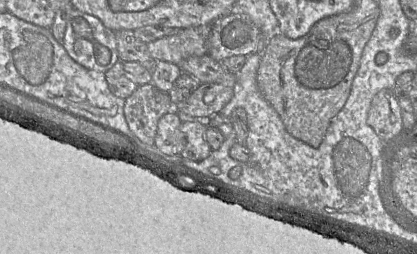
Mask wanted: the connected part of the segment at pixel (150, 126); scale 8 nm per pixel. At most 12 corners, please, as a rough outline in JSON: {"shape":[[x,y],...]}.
{"shape":[[150,82],[125,99],[130,130],[153,145],[159,119],[173,109]]}

